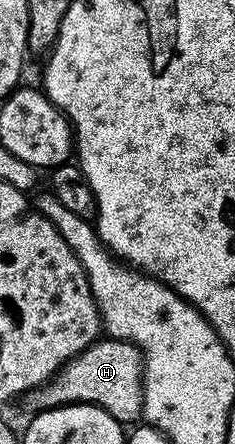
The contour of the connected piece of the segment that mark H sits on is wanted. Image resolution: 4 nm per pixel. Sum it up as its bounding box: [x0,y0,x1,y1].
[23,337,145,425]

